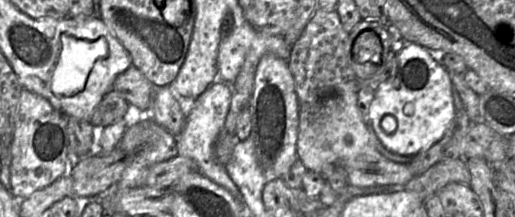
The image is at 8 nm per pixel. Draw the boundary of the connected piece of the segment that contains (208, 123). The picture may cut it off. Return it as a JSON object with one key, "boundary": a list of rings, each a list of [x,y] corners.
{"boundary":[[[221,80],[214,81],[202,94],[195,98],[193,107],[185,119],[181,133],[176,137],[177,155],[192,159],[197,170],[208,179],[240,198],[238,189],[231,180],[223,165],[214,156],[214,144],[224,128],[226,116],[232,99],[231,85]]]}

